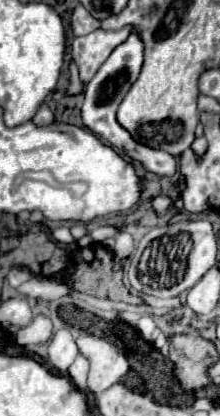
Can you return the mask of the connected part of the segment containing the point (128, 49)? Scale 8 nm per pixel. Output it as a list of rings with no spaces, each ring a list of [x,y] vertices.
[[[130,34],[122,44],[118,44],[112,50],[112,54],[108,56],[108,60],[98,68],[94,78],[84,86],[84,104],[80,108],[80,116],[82,116],[82,124],[92,134],[96,134],[98,138],[104,138],[114,150],[126,154],[132,162],[140,162],[146,172],[154,172],[158,176],[172,176],[176,172],[174,156],[166,154],[164,150],[154,150],[154,148],[134,142],[130,138],[130,134],[126,134],[126,130],[122,130],[122,126],[118,126],[118,122],[116,122],[118,104],[122,102],[122,98],[126,96],[126,92],[130,90],[130,86],[136,82],[136,78],[140,74],[142,56],[144,56],[144,44],[138,34]]]

